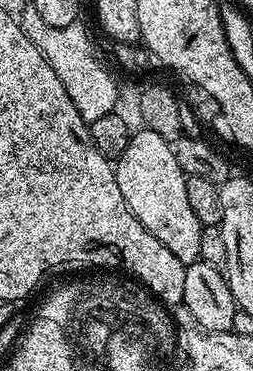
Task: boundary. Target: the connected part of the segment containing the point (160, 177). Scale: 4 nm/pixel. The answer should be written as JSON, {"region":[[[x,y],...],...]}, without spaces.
{"region":[[[138,130],[130,137],[123,156],[116,159],[115,169],[119,192],[123,192],[129,211],[140,220],[143,228],[147,228],[159,244],[171,248],[181,262],[198,261],[201,257],[199,236],[202,224],[195,212],[191,212],[191,204],[187,204],[187,176],[179,168],[179,160],[175,160],[171,143],[163,140],[159,132]]]}

